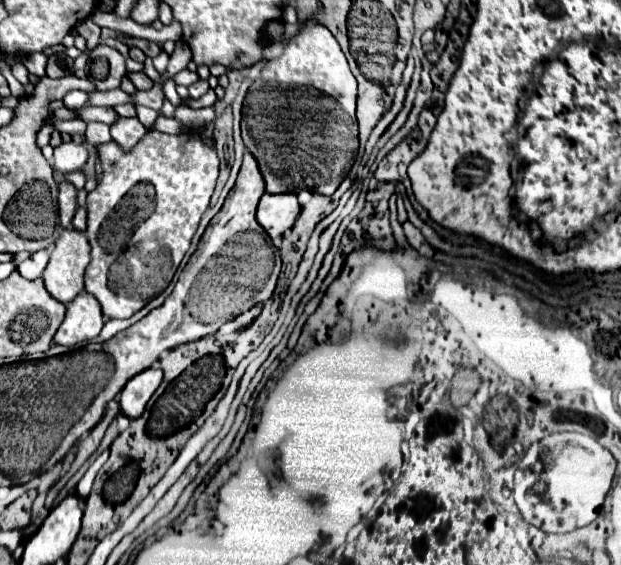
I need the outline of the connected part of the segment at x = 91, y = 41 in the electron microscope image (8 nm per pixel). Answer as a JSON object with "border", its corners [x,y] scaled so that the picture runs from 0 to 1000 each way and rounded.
{"border":[[[145,32],[129,35],[122,51],[126,60],[140,71],[140,88],[147,90],[158,80],[163,50],[156,46]]]}

